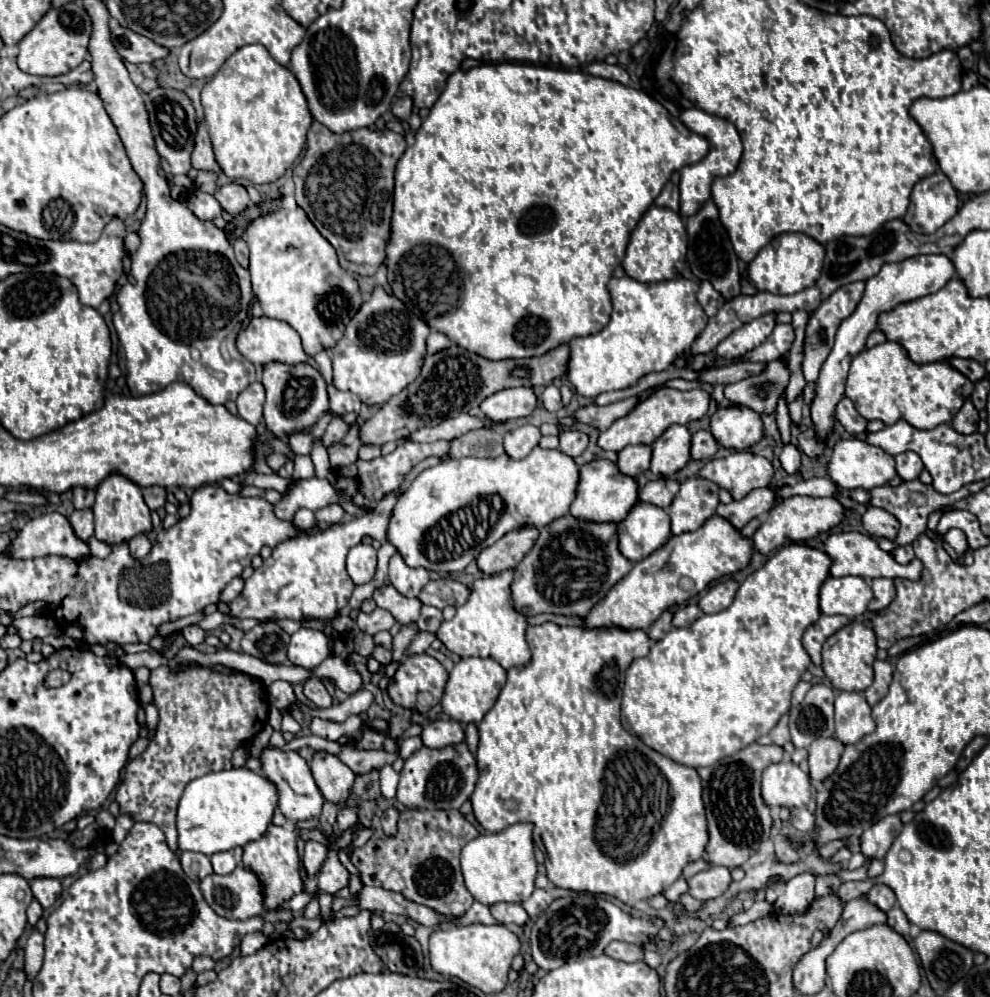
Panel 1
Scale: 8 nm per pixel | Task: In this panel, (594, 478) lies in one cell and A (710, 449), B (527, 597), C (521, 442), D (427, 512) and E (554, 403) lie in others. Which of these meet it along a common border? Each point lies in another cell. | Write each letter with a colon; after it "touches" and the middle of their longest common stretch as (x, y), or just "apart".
A: apart
B: touches (591, 521)
C: apart
D: touches (575, 490)
E: apart

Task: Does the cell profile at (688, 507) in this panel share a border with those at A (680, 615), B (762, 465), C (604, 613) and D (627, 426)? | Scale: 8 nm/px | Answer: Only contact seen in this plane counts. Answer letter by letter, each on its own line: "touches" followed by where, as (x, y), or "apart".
A: apart
B: touches (710, 480)
C: touches (696, 529)
D: apart

